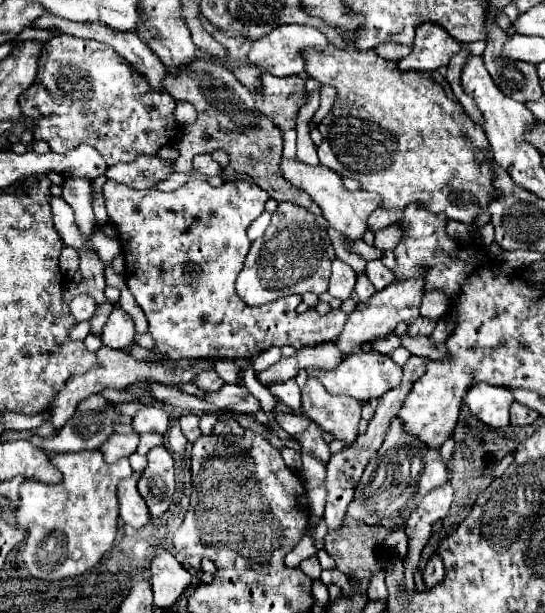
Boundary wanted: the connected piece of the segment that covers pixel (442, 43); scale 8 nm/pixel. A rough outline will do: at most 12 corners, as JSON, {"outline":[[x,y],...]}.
{"outline":[[435,23],[415,29],[401,71],[435,73],[461,43]]}

